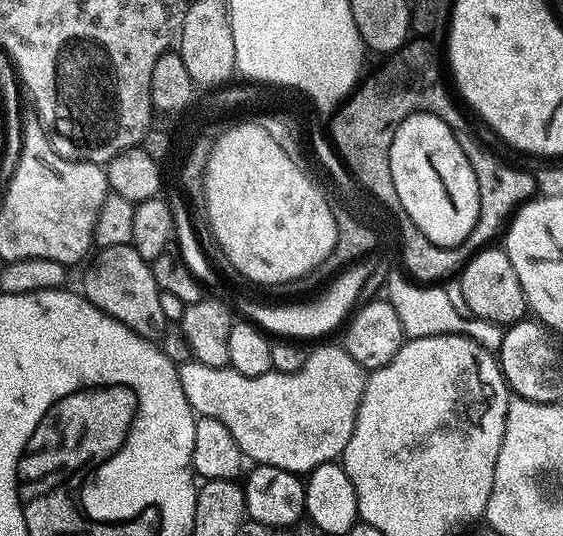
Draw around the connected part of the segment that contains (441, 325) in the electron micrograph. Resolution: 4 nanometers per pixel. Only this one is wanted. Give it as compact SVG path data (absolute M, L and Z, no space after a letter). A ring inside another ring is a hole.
M394 272L387 278L384 296L390 301L392 310L396 310L396 318L400 318L400 326L407 337L424 338L425 336L457 332L482 344L489 352L497 353L498 347L502 344L503 333L503 329L499 325L487 320L467 318L463 309L452 306L452 298L448 298L445 287L427 286L421 282L415 282L409 275L399 272Z

